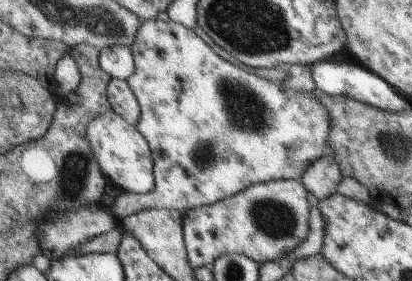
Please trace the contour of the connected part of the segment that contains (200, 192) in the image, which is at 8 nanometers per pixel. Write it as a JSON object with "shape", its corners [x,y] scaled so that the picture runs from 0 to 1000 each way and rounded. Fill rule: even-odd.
{"shape":[[[415,71],[342,75],[316,171],[325,256],[308,295],[340,374],[333,459],[347,473],[364,530],[376,530],[374,630],[386,630],[386,673],[354,690],[303,683],[277,701],[269,744],[235,719],[189,751],[114,758],[92,854],[102,861],[104,907],[124,922],[172,904],[180,883],[260,829],[303,769],[347,740],[422,744],[449,765],[464,740],[522,726],[609,655],[731,637],[733,616],[789,552],[796,527],[808,441],[801,391],[772,359],[772,320],[714,320],[689,292],[648,285],[590,231],[563,228],[483,110]]]}

